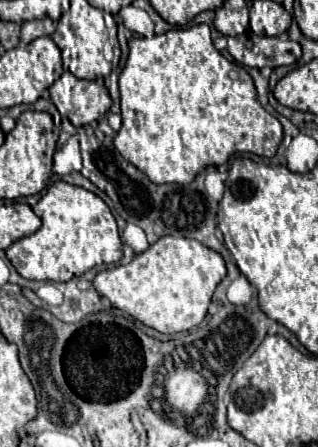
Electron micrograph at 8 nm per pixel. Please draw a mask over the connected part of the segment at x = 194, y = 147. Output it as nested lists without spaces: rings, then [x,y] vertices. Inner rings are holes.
[[[208,25],[172,29],[152,39],[132,37],[130,55],[120,73],[120,105],[122,129],[114,137],[114,147],[152,183],[192,183],[200,171],[210,165],[228,163],[236,153],[274,157],[282,143],[280,121],[258,103],[254,81],[246,69],[228,61],[212,45]]]

